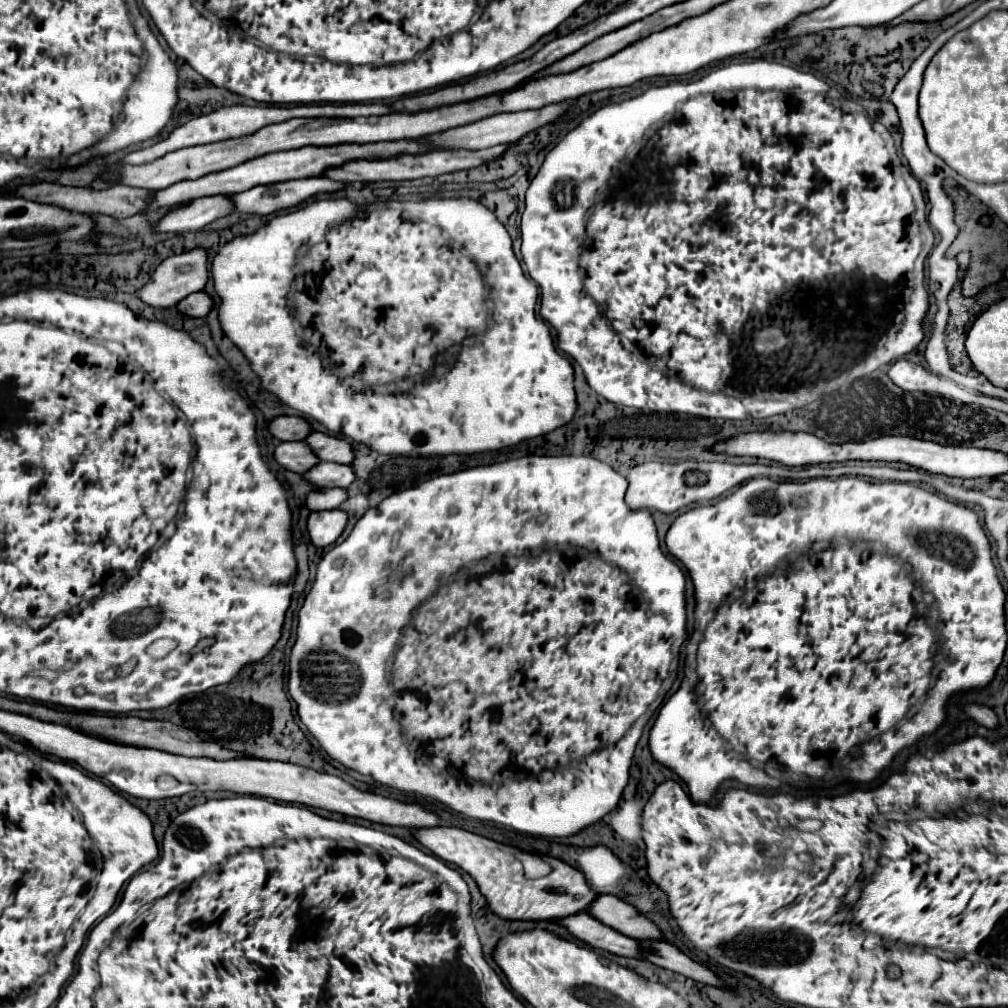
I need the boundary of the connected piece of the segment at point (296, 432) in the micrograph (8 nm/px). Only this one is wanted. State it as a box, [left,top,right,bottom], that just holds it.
[269,416,311,440]

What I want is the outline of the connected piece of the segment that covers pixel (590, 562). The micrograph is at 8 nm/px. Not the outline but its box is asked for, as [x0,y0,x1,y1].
[287,454,687,838]

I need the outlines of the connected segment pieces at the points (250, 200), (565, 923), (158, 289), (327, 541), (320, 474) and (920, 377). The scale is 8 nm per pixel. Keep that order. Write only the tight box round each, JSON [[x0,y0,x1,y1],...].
[[231,178,345,214],[555,914,641,958],[135,250,209,308],[307,510,347,548],[303,462,351,488],[889,360,933,394]]

